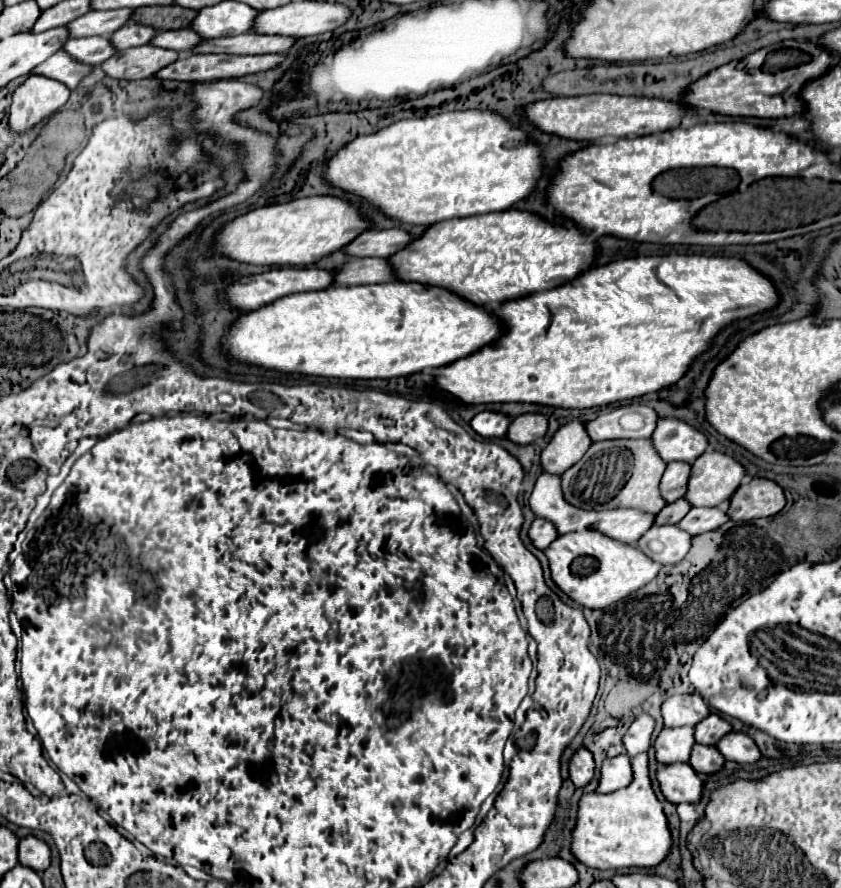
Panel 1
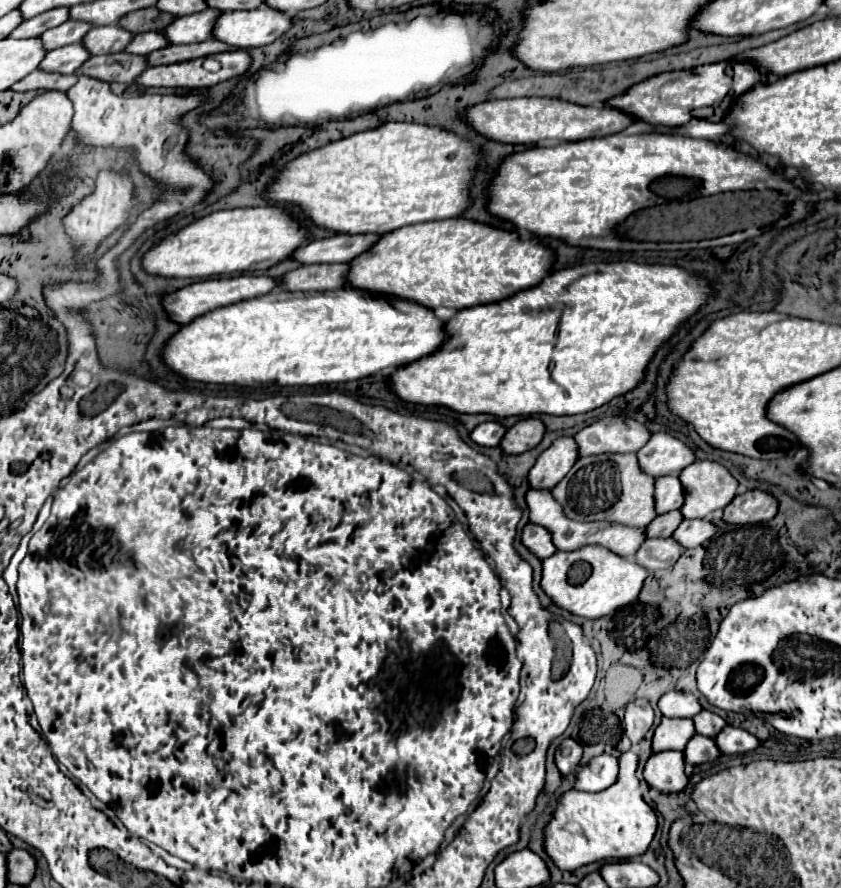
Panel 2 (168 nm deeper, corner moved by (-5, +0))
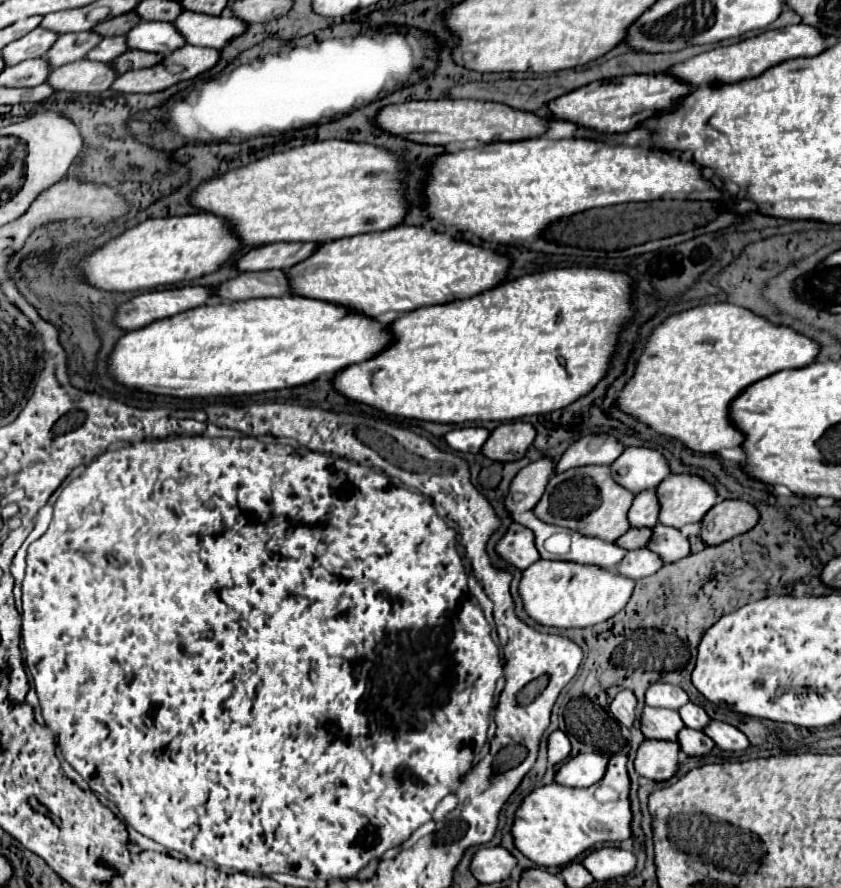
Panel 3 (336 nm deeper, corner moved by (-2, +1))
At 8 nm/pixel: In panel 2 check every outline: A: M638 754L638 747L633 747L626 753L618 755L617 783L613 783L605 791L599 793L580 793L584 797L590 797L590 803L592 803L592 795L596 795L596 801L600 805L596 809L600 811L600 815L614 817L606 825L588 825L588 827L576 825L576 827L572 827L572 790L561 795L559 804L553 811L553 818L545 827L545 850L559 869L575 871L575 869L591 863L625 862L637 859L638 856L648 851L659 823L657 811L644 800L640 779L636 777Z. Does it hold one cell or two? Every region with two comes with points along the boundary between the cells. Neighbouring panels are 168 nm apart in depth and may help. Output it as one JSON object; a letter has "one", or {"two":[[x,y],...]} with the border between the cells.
{"A":"one"}

